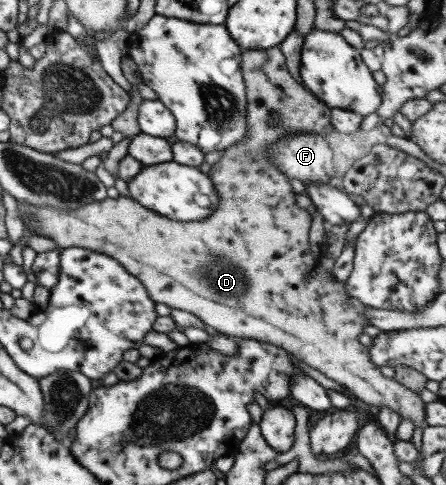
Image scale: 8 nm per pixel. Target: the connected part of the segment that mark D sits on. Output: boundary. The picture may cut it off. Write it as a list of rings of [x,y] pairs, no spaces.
[[[278,46],[269,50],[243,50],[241,57],[248,102],[246,135],[221,151],[220,159],[212,165],[209,178],[220,203],[208,217],[184,222],[148,210],[130,197],[106,197],[78,209],[58,209],[18,201],[20,220],[23,224],[32,220],[34,233],[50,238],[59,249],[86,248],[116,260],[131,276],[140,280],[154,303],[190,312],[221,334],[280,345],[294,358],[346,388],[353,398],[379,408],[390,407],[400,415],[404,425],[420,427],[426,420],[426,404],[418,393],[382,375],[378,365],[372,363],[369,347],[358,339],[371,321],[360,304],[349,298],[345,284],[338,282],[330,270],[322,268],[320,259],[314,258],[308,237],[311,216],[296,203],[297,193],[292,189],[290,178],[270,159],[270,146],[286,134],[314,132],[324,137],[330,134],[335,129],[331,123],[331,108],[292,77]]]

